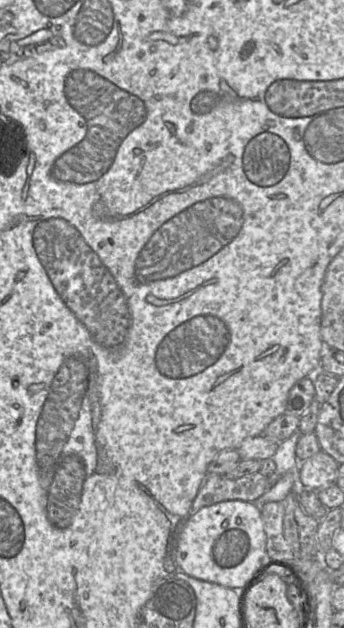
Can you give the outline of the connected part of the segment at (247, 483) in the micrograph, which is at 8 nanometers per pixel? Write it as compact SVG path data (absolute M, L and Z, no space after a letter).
M259 472L239 479L229 479L219 474L208 474L192 503L190 516L204 507L222 501L254 502L266 492L266 483L267 477Z

